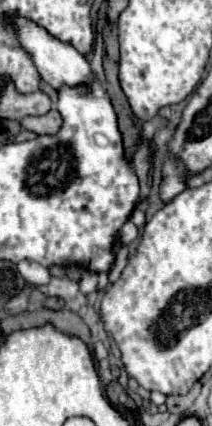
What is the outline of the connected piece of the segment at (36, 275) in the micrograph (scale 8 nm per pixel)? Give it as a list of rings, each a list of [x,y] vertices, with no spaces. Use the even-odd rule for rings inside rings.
[[[20,261],[18,271],[24,277],[24,281],[28,285],[34,285],[34,287],[46,285],[50,281],[50,277],[52,277],[46,267],[42,267],[40,263],[34,263],[34,261]]]

